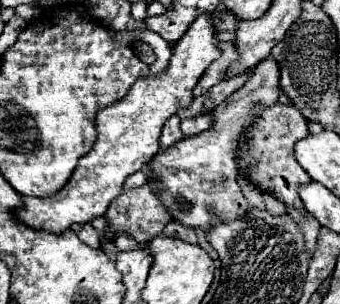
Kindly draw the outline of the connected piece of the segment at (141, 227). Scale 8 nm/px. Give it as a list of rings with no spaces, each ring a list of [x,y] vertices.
[[[148,179],[142,187],[136,187],[136,189],[126,189],[122,191],[108,207],[106,211],[106,217],[108,217],[108,233],[112,237],[116,237],[118,231],[128,231],[136,241],[144,243],[144,241],[150,241],[152,237],[160,235],[164,225],[172,219],[168,215],[168,209],[164,207],[162,199],[160,199],[160,191],[154,191],[154,187],[160,187],[160,181],[156,179]]]

